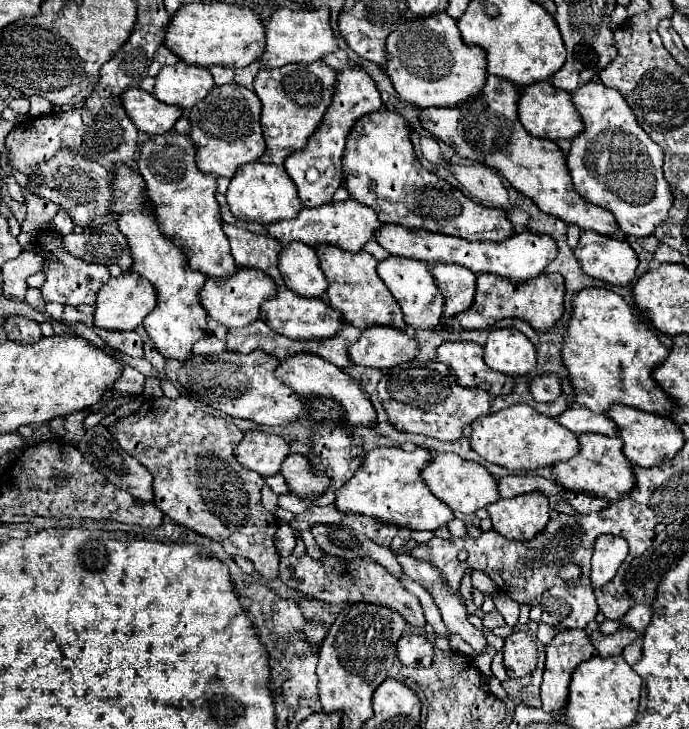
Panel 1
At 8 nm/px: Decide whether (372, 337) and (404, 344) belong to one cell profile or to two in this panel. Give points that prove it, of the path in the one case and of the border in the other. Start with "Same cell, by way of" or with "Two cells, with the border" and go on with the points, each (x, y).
Same cell, by way of (388, 347)

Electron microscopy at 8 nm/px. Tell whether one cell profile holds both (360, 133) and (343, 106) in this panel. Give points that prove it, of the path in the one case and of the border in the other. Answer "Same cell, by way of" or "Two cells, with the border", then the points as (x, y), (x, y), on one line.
Two cells, with the border (344, 186), (342, 159), (349, 132), (351, 132), (355, 122), (358, 122), (363, 116), (376, 112), (383, 107)

